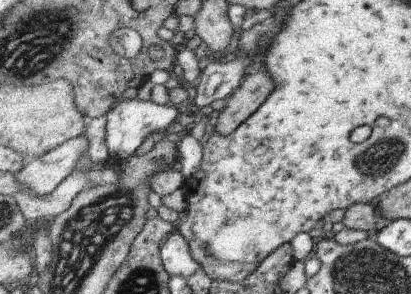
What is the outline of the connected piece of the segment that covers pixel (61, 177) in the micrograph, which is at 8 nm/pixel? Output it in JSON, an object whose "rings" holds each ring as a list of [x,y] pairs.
{"rings":[[[84,134],[70,138],[49,154],[29,160],[26,167],[17,173],[16,178],[32,189],[27,193],[49,195],[78,167],[89,151],[87,143]]]}

